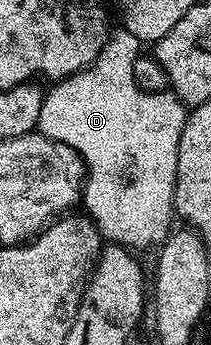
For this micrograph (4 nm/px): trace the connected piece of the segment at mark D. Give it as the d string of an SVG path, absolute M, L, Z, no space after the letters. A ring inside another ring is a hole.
M114 30L109 35L110 40L104 50L89 68L55 83L51 87L54 89L43 95L37 131L50 140L55 140L57 144L63 144L78 152L82 163L86 165L85 211L103 237L110 244L118 244L127 250L154 250L170 235L170 219L175 219L176 216L176 162L180 150L180 134L186 125L188 108L173 91L145 92L139 84L134 83L132 66L136 66L136 58L144 48L143 41L138 40L136 34Z

